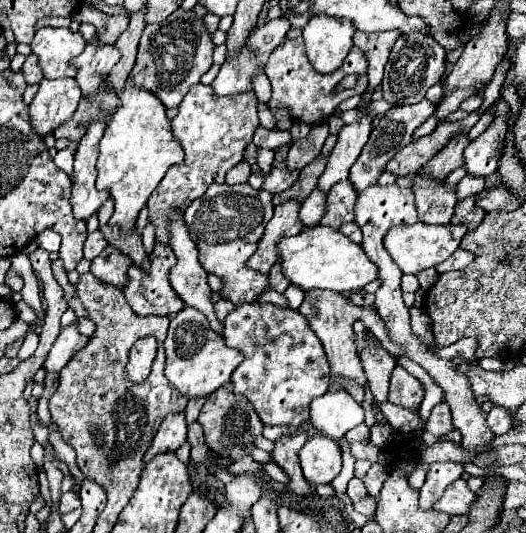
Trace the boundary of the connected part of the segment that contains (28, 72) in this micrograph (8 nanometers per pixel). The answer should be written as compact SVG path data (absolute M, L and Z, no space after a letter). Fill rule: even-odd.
M29 54L25 64L23 64L23 74L25 74L25 80L27 84L39 84L41 78L43 78L43 72L39 68L39 60L35 54Z

